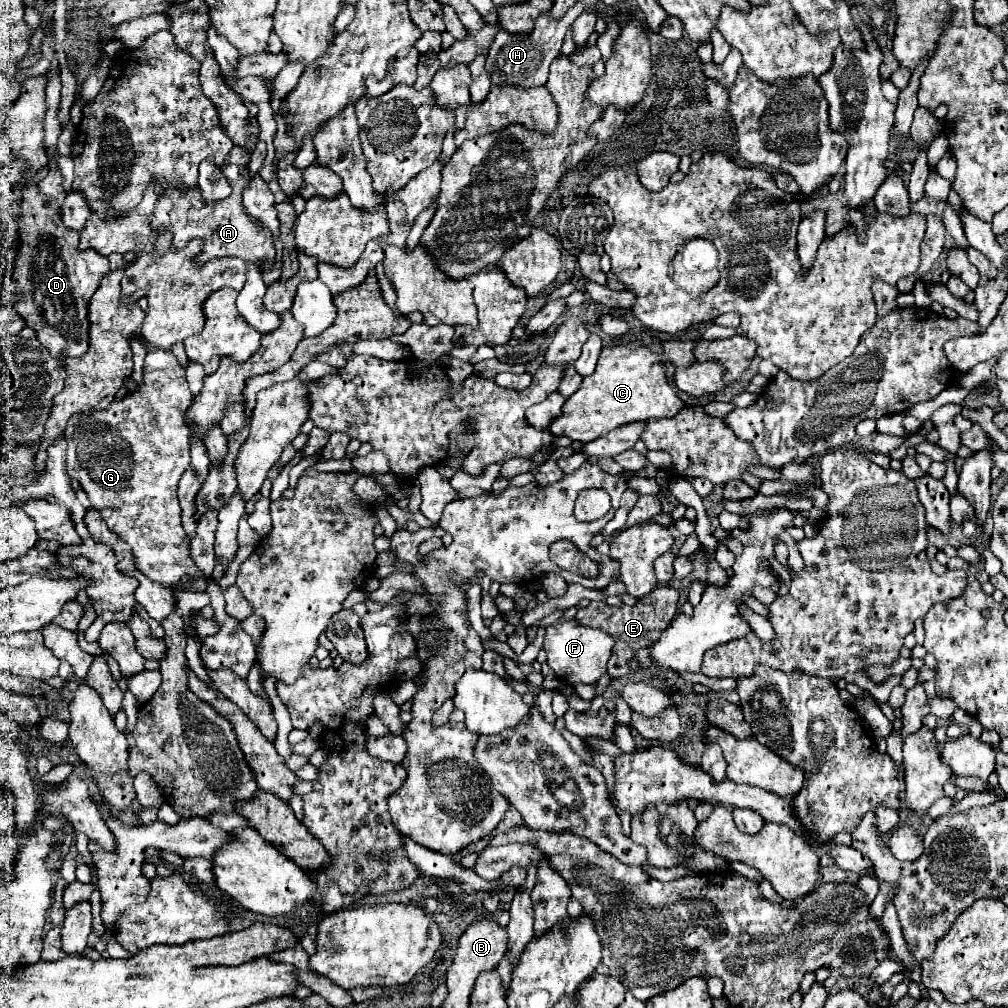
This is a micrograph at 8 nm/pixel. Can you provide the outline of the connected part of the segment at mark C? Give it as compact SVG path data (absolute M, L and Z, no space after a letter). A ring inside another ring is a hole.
M636 341L606 345L594 373L584 377L580 389L566 399L562 415L552 419L550 433L554 437L566 435L572 441L588 443L626 423L646 421L650 417L674 417L684 407L684 401L670 387L662 363L660 355Z

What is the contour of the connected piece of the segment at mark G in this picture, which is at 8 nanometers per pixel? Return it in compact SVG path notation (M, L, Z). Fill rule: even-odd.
M148 351L140 391L126 395L122 401L112 401L102 411L70 417L64 439L68 445L68 475L82 485L106 525L132 547L140 571L170 587L176 579L188 575L196 583L196 591L204 591L204 579L196 575L196 567L188 557L176 497L178 481L190 467L184 411L192 405L192 399L186 373L172 351Z

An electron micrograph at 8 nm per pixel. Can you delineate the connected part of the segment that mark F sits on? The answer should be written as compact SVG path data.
M576 619L572 621L556 621L546 627L544 651L548 655L548 665L556 673L556 677L564 683L596 683L602 675L606 675L606 663L612 651L612 637L600 629L584 627Z

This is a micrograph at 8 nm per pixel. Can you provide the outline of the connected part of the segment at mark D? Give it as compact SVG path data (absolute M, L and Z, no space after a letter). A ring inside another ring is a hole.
M34 185L26 187L22 197L22 209L16 217L20 227L20 249L16 255L16 261L10 269L10 275L6 277L6 283L2 287L2 305L10 305L18 315L26 319L26 325L36 329L38 341L50 351L54 359L60 363L66 363L70 357L82 357L88 351L88 303L94 291L98 289L100 281L110 273L108 259L98 255L96 251L80 251L78 249L78 233L70 231L62 225L60 209L48 199L44 193L40 193Z

